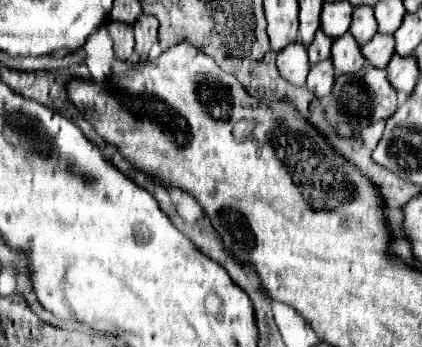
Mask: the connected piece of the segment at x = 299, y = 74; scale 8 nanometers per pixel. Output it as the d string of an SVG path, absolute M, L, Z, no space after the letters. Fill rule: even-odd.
M291 43L277 55L279 73L293 85L305 85L307 73L311 69L307 59L307 47L303 43Z

